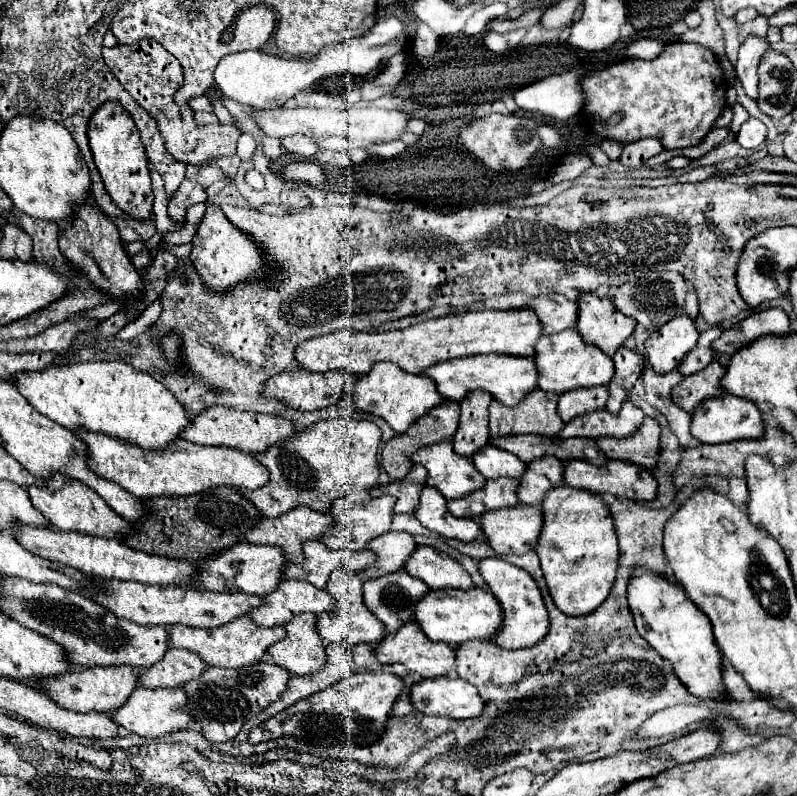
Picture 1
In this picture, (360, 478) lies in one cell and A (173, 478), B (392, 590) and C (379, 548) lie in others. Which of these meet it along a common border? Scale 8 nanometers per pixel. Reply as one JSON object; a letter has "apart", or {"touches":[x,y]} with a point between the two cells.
{"A":{"touches":[264,469]},"B":"apart","C":"apart"}

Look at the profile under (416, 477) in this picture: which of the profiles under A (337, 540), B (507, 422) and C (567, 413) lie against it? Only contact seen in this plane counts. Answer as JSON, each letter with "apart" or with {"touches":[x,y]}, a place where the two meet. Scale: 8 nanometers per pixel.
{"A":{"touches":[392,499]},"B":"apart","C":"apart"}

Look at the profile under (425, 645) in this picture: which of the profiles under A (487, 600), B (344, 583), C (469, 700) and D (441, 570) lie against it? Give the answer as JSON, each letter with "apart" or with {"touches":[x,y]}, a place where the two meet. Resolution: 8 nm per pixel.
{"A":{"touches":[430,638]},"B":{"touches":[382,640]},"C":{"touches":[440,677]},"D":"apart"}

